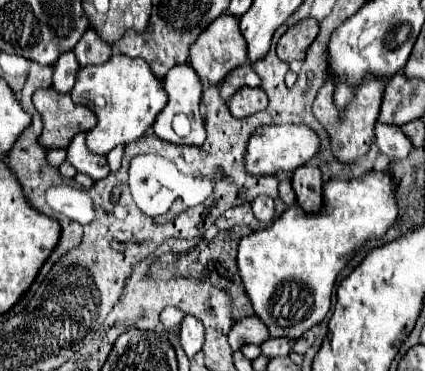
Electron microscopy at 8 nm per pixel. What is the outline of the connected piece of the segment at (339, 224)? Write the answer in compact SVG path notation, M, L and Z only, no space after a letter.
M370 171L354 181L328 181L320 211L306 213L300 205L292 205L272 227L240 241L238 273L254 313L268 327L270 337L298 339L326 317L336 277L350 263L352 253L368 241L382 239L394 225L398 217L394 193L392 179L382 171Z

